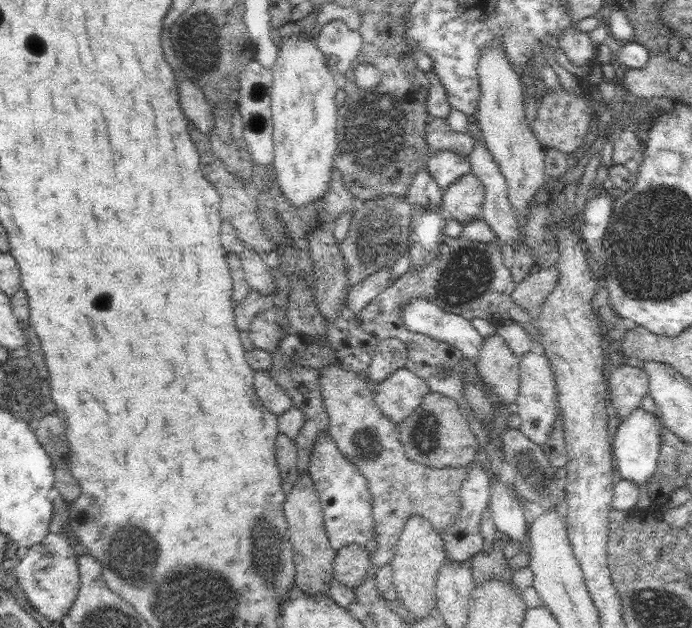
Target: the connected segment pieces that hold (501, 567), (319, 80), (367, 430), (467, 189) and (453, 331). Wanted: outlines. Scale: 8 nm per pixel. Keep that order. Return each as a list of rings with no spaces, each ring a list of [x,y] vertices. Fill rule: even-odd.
[[[505,538],[493,540],[493,552],[489,552],[489,554],[487,552],[477,552],[469,560],[473,580],[475,580],[477,586],[485,584],[493,576],[503,578],[505,584],[513,582],[513,572],[511,572],[511,568],[507,568],[509,562],[503,558],[503,554],[505,554]]]
[[[281,38],[275,64],[271,68],[271,124],[273,124],[273,170],[275,180],[271,182],[273,190],[281,190],[283,198],[291,206],[309,206],[315,200],[321,200],[327,192],[331,172],[335,166],[337,154],[337,114],[341,112],[335,106],[337,86],[333,76],[323,60],[323,54],[317,50],[315,40],[305,38]]]
[[[335,362],[321,368],[319,384],[323,404],[329,416],[327,434],[333,438],[339,452],[343,452],[343,456],[353,462],[359,474],[363,474],[371,492],[373,524],[377,534],[377,550],[371,556],[373,566],[379,568],[391,564],[397,546],[397,536],[413,514],[429,522],[429,526],[441,536],[461,512],[459,490],[469,474],[469,468],[419,468],[415,462],[407,460],[403,454],[399,428],[377,406],[373,394],[367,390],[365,376],[357,376],[355,372],[345,370]]]
[[[467,172],[443,192],[441,208],[447,214],[447,218],[467,224],[471,220],[481,218],[483,200],[485,200],[485,192],[481,182],[471,172]]]
[[[417,296],[415,300],[409,300],[409,304],[405,304],[405,308],[401,308],[401,316],[403,316],[403,322],[405,322],[405,328],[409,332],[417,332],[417,334],[425,334],[437,342],[447,342],[449,346],[455,346],[463,358],[467,360],[477,360],[479,358],[479,350],[483,346],[483,338],[475,332],[473,324],[463,318],[463,316],[457,316],[453,312],[445,312],[443,308],[439,308],[437,304],[433,304],[431,300],[427,298],[421,298]]]

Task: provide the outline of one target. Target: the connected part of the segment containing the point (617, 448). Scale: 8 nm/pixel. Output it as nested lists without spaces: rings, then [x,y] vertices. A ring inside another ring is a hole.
[[[635,408],[615,430],[615,438],[613,438],[613,466],[615,466],[615,474],[621,480],[631,480],[633,484],[637,484],[639,488],[645,486],[649,482],[649,478],[653,474],[659,474],[659,466],[655,464],[657,456],[659,456],[659,416],[649,414],[641,408]]]

